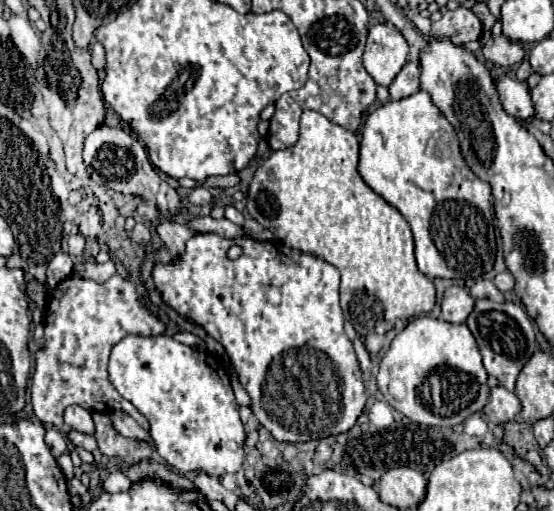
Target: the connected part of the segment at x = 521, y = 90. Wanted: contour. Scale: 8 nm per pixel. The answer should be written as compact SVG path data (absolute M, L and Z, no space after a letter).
M502 77L500 81L496 81L504 111L508 115L512 115L518 121L528 121L536 117L536 107L532 103L530 91L528 87L518 81L518 79L510 79L510 77Z

